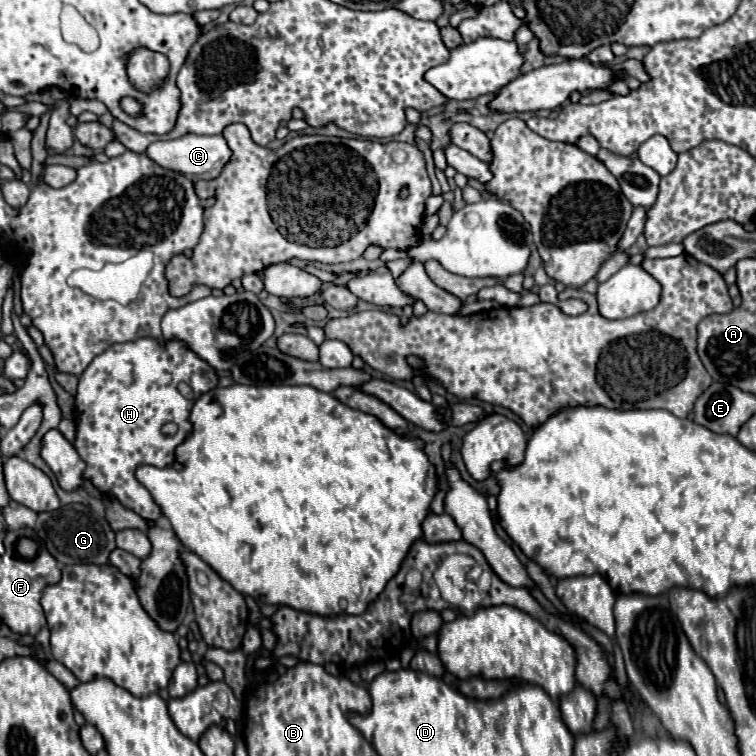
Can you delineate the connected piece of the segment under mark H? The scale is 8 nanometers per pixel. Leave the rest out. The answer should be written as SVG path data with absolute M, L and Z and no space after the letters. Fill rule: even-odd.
M153 338L113 344L99 354L79 378L75 395L75 448L87 464L83 478L91 480L101 492L113 494L123 506L145 520L157 520L161 510L151 494L137 482L135 468L141 464L159 468L173 464L175 468L181 468L175 462L175 448L191 432L189 412L193 402L181 396L177 388L179 382L189 384L193 394L199 396L217 386L217 374L205 360L185 348L183 342L171 340L163 346ZM167 422L179 426L173 436L161 432Z

